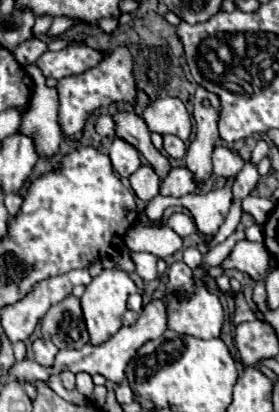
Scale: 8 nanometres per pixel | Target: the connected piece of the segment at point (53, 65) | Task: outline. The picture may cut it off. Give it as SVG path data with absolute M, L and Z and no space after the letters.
M66 47L62 51L46 51L36 65L42 69L44 75L62 79L68 75L80 75L92 67L96 67L106 53L92 49L92 47Z

